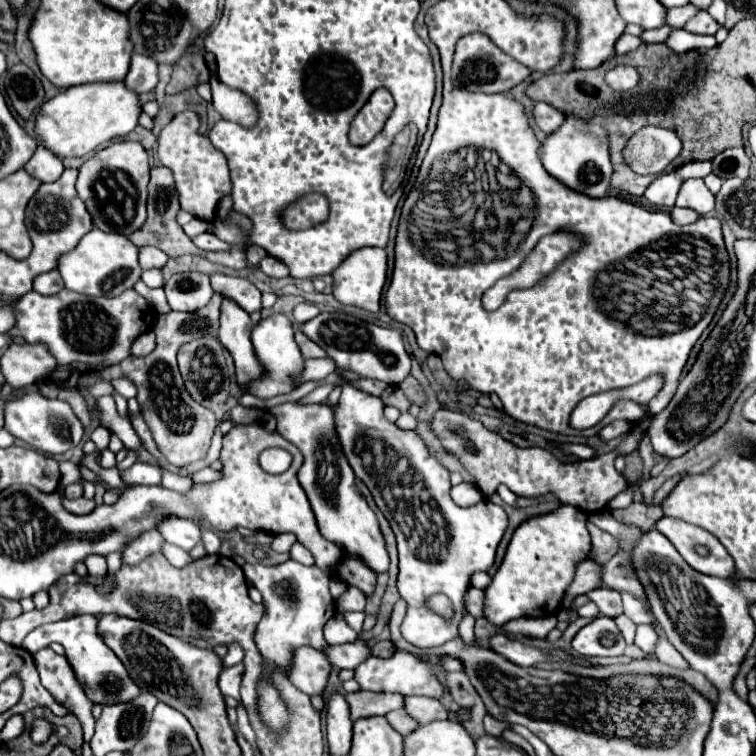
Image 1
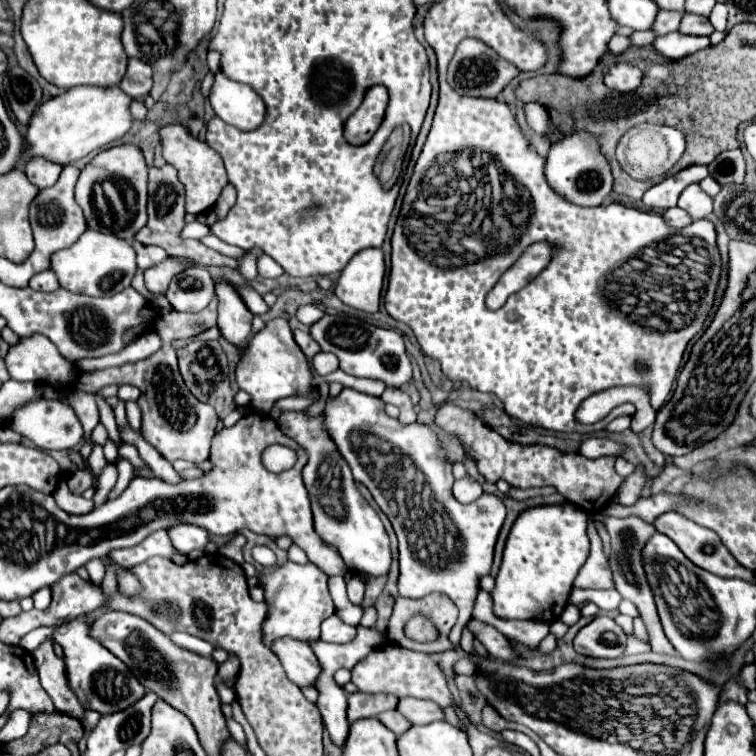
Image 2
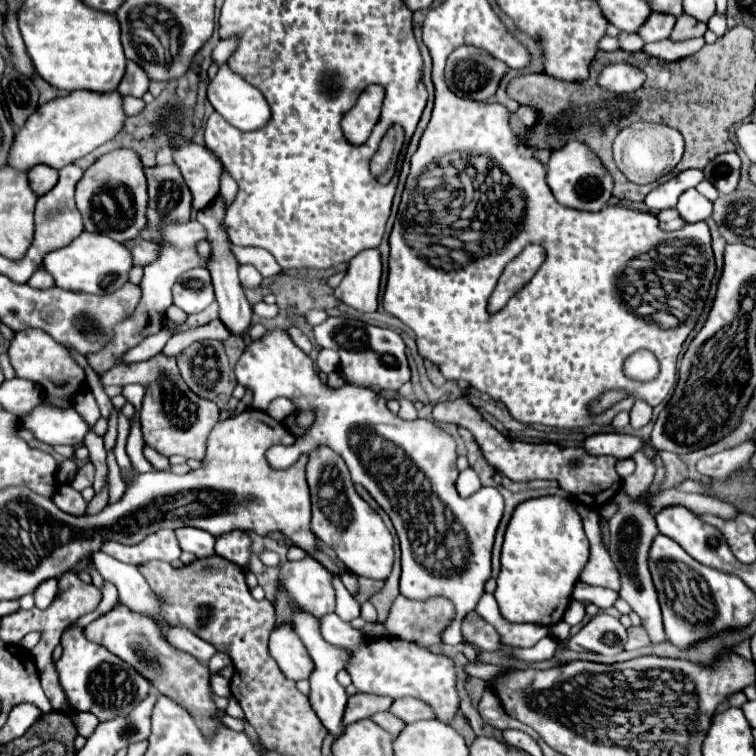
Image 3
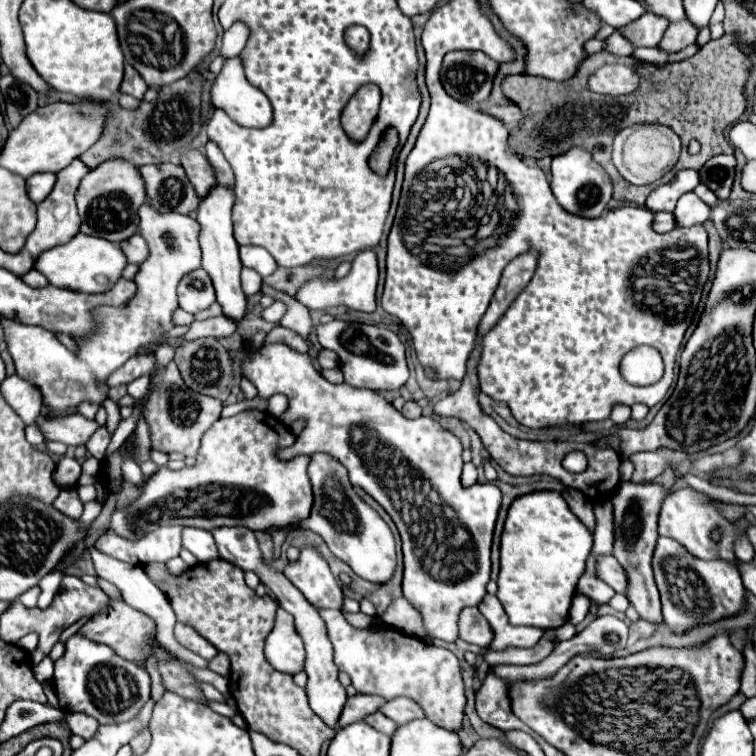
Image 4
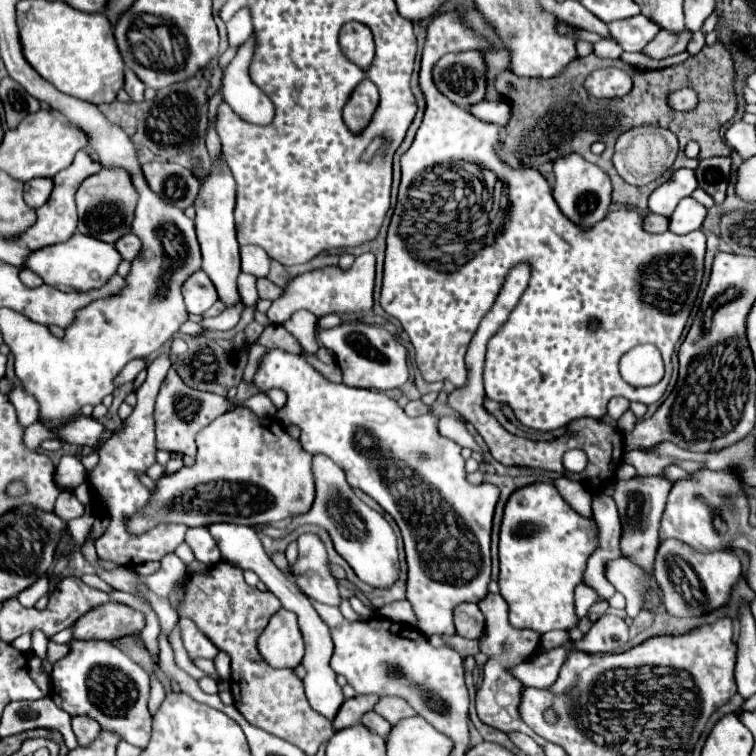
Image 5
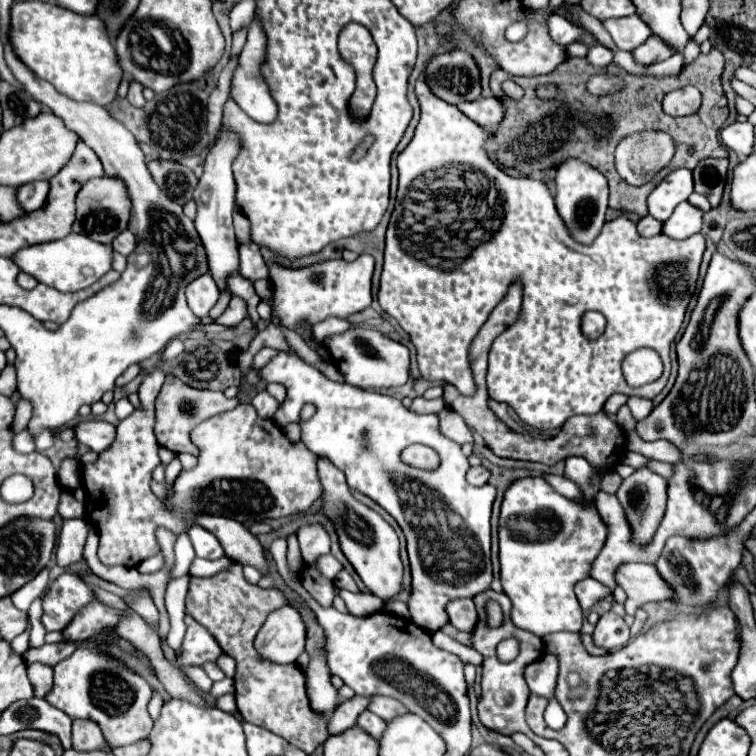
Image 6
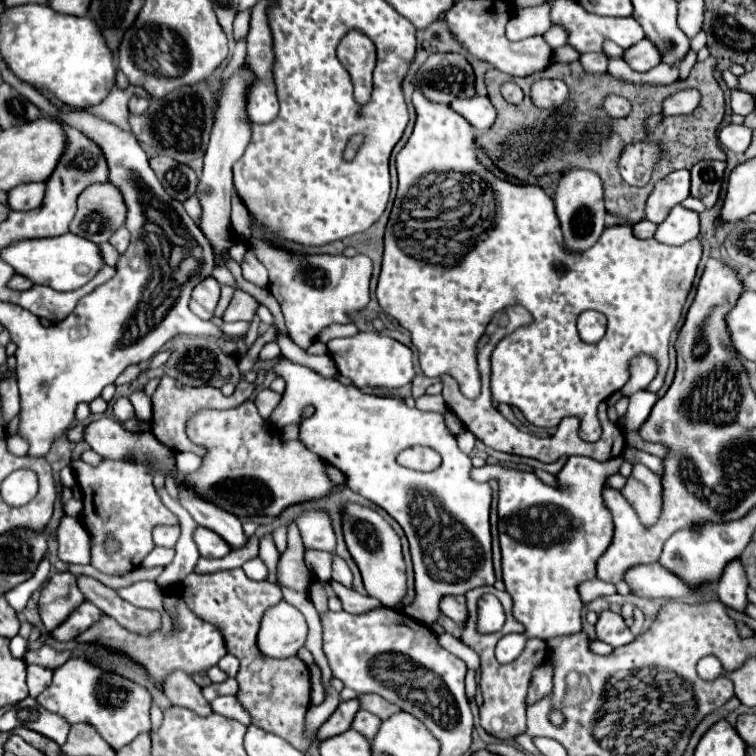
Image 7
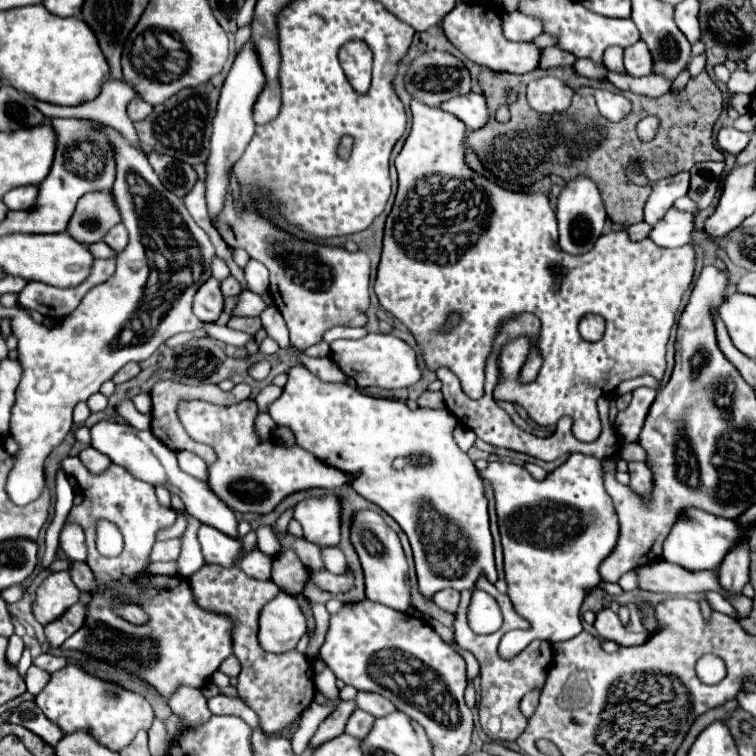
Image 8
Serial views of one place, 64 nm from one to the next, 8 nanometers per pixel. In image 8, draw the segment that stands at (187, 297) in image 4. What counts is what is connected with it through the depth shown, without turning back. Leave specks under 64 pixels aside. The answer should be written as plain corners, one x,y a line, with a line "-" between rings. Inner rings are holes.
216,278
206,280
196,298
194,298
194,314
202,322
216,322
218,316
222,314
224,302
222,302
222,292
220,292
220,282

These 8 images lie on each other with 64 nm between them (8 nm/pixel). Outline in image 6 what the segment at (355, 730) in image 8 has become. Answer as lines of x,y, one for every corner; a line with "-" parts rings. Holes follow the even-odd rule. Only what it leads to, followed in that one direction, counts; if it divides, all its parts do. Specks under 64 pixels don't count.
364,710
364,714
360,714
358,716
358,722
356,722
364,732
368,732
372,738
380,738
380,734
384,732
384,726
386,726
386,722
380,718
380,716
376,716
376,714
372,714
372,712
368,712
368,710

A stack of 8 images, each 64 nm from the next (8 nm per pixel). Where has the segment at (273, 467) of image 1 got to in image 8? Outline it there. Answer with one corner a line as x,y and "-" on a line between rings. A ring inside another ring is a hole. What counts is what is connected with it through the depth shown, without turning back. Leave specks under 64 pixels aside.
294,366
288,372
288,382
284,386
282,396
268,406
268,412
276,426
286,426
294,432
296,444
300,448
308,450
328,466
334,466
342,472
358,474
358,480
352,482
352,488
366,500
380,506
386,514
390,514
406,532
414,552
418,586
426,598
432,598
434,592
444,588
454,588
458,592
472,590
472,600
468,606
468,624
473,632
490,634
502,626
503,618
496,606
496,600
488,593
476,590
476,580
480,572
484,572
490,582
496,582
498,578
494,566
494,546
488,528
488,500
484,496
484,486
478,476
478,470
452,438
452,430
458,426
458,418
448,412
448,408
410,410
404,402
372,398
358,392
358,388
350,384
328,384
316,378
304,366
-
398,456
426,456
428,462
410,462
410,466
404,466
404,470
394,470
392,460

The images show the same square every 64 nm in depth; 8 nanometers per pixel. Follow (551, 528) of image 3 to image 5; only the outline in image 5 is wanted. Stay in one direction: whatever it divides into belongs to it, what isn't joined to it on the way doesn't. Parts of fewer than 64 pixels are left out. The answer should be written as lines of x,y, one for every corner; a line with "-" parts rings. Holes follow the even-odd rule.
534,482
512,492
506,502
500,528
500,594
510,606
510,624
516,628
530,628
538,634
550,630
572,630
580,624
574,606
574,588
582,582
586,562
598,548
598,526
594,518
586,518
572,510
552,484

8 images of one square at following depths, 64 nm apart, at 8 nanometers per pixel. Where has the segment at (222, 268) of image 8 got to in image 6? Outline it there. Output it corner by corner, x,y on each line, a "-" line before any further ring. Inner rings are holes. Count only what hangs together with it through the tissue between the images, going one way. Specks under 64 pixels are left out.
238,274
236,280
226,278
226,286
228,286
228,290
230,290
232,294
238,294
240,298
244,298
244,300
248,302
248,306
250,306
250,318
252,318
252,322
254,322
254,326
256,326
258,320
260,320
260,316
258,316
258,312
256,312
256,306
258,306
258,302
260,302
260,298
256,296
252,282
246,280
246,278
242,278
242,276

